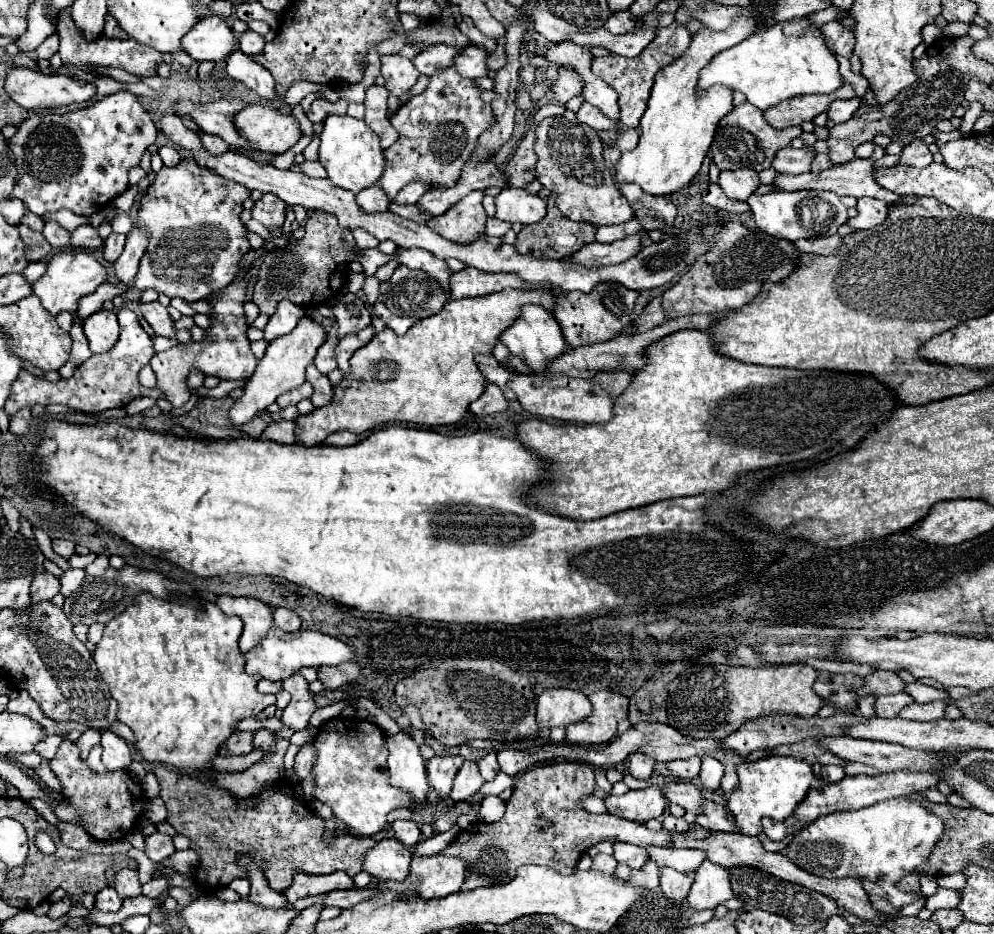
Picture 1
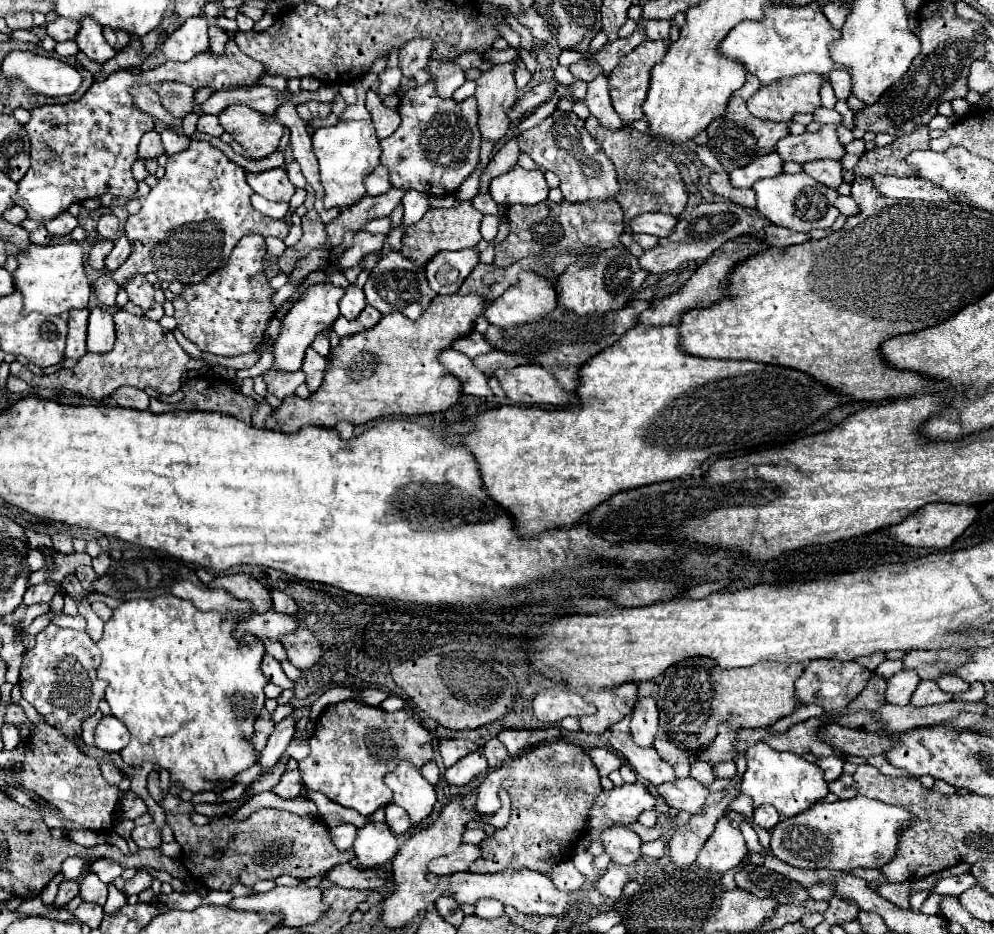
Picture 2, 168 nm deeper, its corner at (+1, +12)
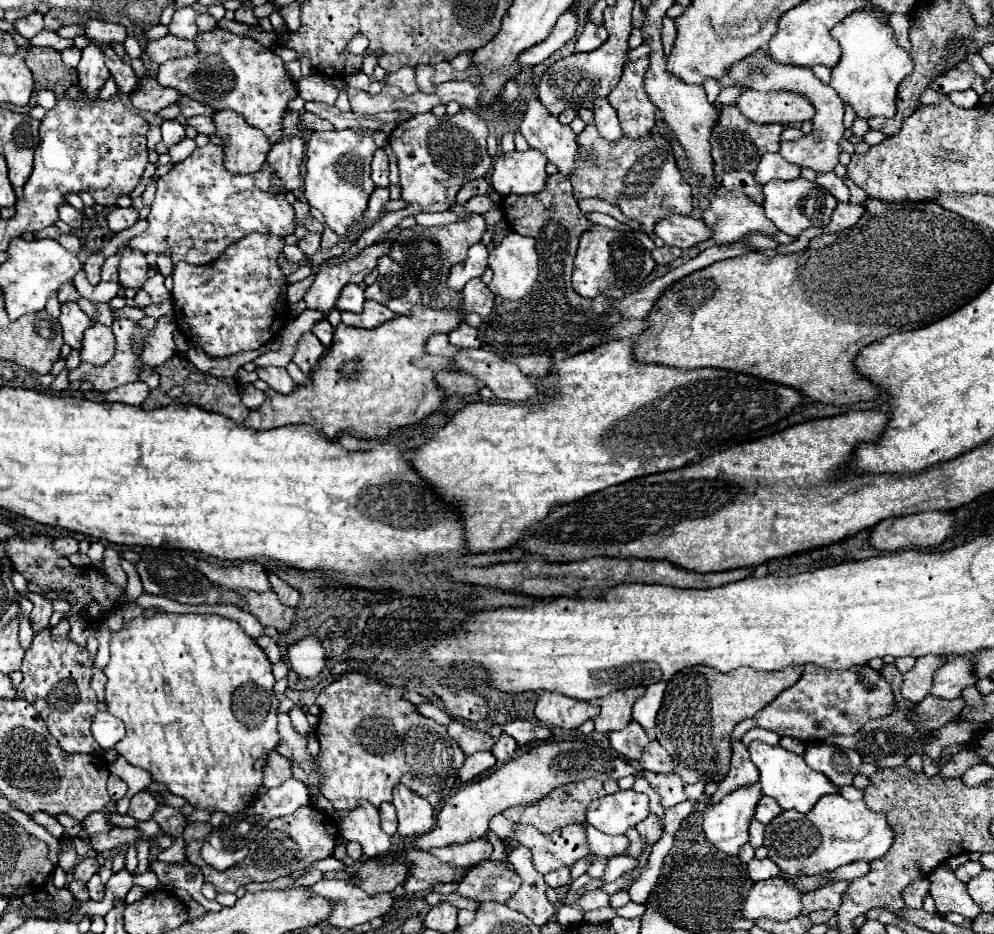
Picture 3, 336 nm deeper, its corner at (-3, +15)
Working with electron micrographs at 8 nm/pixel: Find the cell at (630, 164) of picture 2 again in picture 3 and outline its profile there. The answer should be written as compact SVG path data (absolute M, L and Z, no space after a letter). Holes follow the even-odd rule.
M586 124L584 132L578 134L580 144L580 166L576 174L570 176L574 198L600 198L618 206L624 216L638 222L640 228L650 234L654 222L670 214L690 214L692 212L692 188L684 182L680 170L676 168L672 146L658 134L648 132L640 138L622 136L616 142L608 142L600 136L596 124ZM588 152L596 152L598 160L588 160Z

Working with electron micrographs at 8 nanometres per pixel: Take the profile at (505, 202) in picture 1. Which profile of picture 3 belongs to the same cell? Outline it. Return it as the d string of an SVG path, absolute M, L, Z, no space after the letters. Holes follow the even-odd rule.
M528 148L526 152L500 154L494 160L492 188L500 194L538 194L546 186L546 156Z

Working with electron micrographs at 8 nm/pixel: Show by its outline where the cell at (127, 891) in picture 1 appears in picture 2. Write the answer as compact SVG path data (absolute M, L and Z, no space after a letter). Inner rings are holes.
M96 859L96 863L92 863L90 871L96 873L104 883L112 883L116 877L122 875L124 869L112 859Z

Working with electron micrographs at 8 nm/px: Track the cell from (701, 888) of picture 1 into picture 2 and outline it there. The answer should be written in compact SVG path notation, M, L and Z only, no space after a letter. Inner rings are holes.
M722 815L720 821L716 823L714 833L708 837L702 851L698 853L696 865L706 871L726 873L728 869L738 867L746 853L748 853L746 841L740 829L736 829L730 823L728 815Z

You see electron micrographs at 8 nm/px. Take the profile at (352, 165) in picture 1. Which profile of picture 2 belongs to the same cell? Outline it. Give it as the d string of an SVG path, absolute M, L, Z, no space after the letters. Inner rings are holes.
M342 121L334 127L320 127L312 135L312 149L320 165L320 183L324 187L324 207L352 207L366 195L364 179L380 163L380 145L372 121Z

